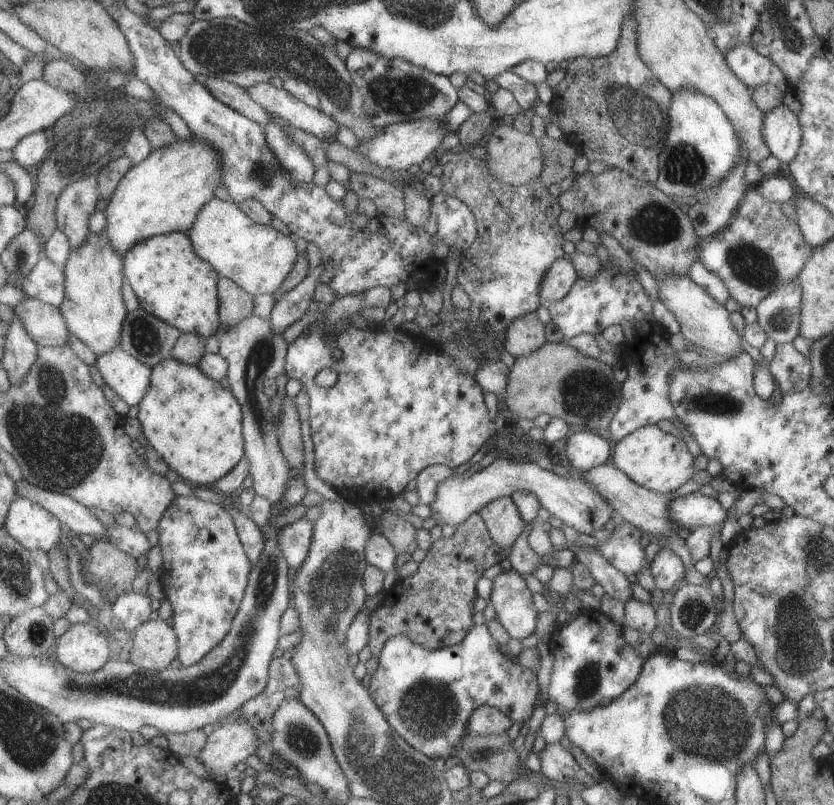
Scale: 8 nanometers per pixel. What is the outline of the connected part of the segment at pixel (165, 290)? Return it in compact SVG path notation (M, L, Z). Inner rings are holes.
M188 232L158 235L147 241L139 242L124 255L123 272L126 281L133 286L142 308L171 326L175 326L182 333L194 333L206 338L215 336L222 328L218 294L221 275L208 261L199 257Z

